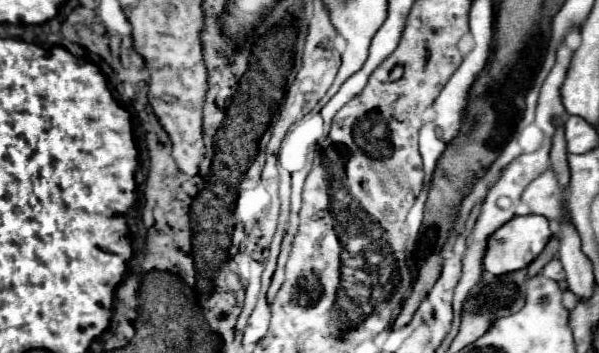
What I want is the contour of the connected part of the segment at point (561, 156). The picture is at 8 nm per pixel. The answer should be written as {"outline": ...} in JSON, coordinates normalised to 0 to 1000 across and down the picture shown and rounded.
{"outline":[[[940,337],[930,343],[930,377],[923,388],[923,416],[920,416],[920,479],[930,496],[930,513],[937,530],[950,518],[950,462],[947,462],[947,416],[943,416],[943,382],[940,382]]]}

